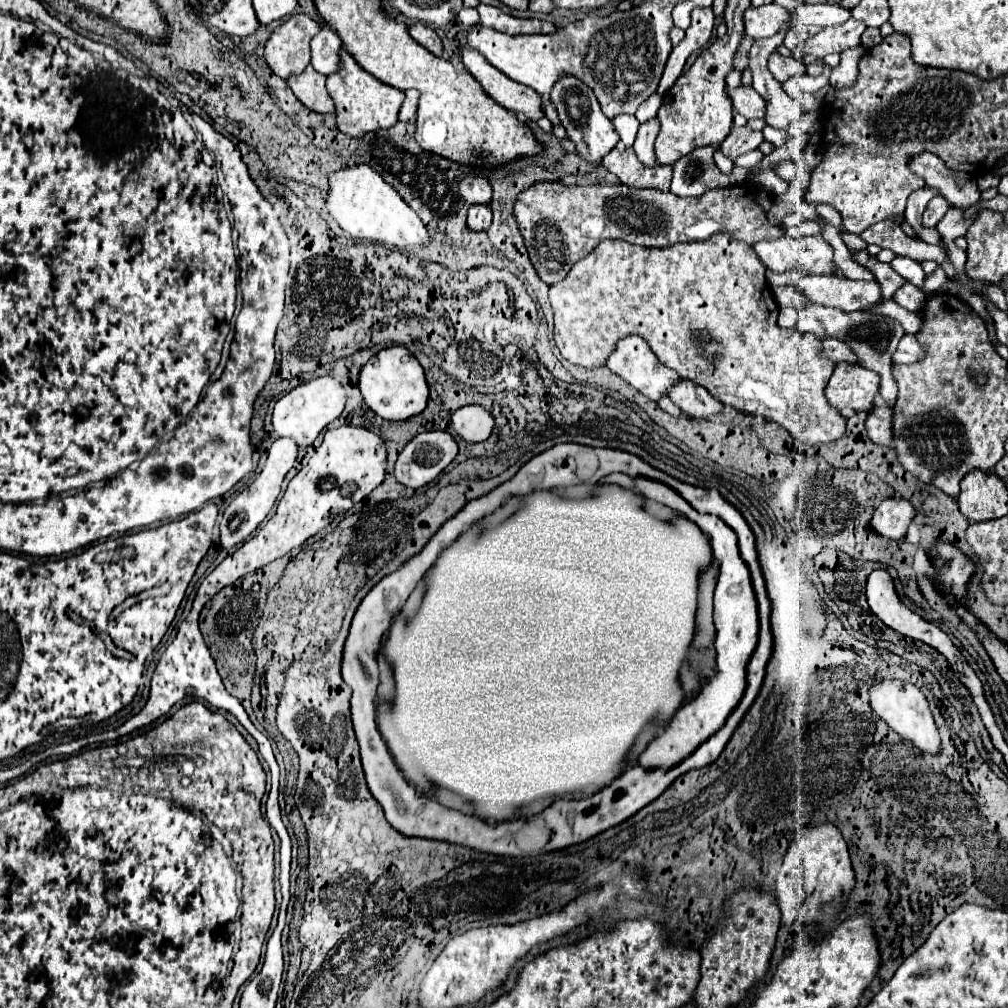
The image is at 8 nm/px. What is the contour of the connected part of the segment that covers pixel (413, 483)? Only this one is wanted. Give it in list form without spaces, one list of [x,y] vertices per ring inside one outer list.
[[[427,431],[413,437],[395,461],[395,477],[409,489],[431,483],[457,455],[457,443],[447,431]]]

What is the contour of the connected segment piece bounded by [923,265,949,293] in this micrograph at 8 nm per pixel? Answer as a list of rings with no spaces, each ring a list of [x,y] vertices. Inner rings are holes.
[[[937,265],[937,269],[935,269],[933,273],[925,275],[923,289],[925,289],[925,291],[931,291],[931,293],[935,293],[935,289],[943,287],[945,283],[949,283],[949,279],[947,279],[947,275],[945,275],[945,269],[943,269],[941,265]]]

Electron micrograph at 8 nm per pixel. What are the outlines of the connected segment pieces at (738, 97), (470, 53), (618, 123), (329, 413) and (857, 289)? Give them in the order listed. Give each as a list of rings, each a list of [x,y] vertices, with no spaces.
[[[753,87],[729,91],[733,107],[747,119],[765,119],[765,99]]]
[[[463,49],[461,59],[471,75],[481,83],[483,91],[489,93],[489,97],[493,97],[505,109],[513,113],[525,113],[525,119],[531,121],[539,121],[541,117],[545,117],[541,109],[541,95],[535,93],[535,89],[513,83],[513,79],[505,77],[499,69],[489,65],[487,59],[473,49]]]
[[[621,115],[621,117],[615,117],[613,119],[613,125],[617,129],[617,133],[621,135],[621,141],[631,147],[633,141],[635,141],[635,135],[637,135],[637,129],[639,129],[639,121],[635,119],[635,115]]]
[[[317,377],[307,383],[297,385],[289,393],[285,393],[273,409],[271,415],[271,425],[273,425],[273,435],[275,437],[289,437],[293,439],[299,447],[309,447],[313,445],[315,437],[333,421],[341,415],[345,407],[345,391],[341,383],[333,377]]]
[[[807,275],[799,281],[799,291],[817,305],[841,311],[859,311],[881,301],[877,281],[851,281],[839,275]]]

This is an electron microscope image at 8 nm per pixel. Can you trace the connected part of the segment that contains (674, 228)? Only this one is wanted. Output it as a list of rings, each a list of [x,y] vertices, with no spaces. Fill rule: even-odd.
[[[539,181],[517,195],[513,215],[525,239],[525,247],[535,271],[547,285],[553,285],[561,281],[579,259],[587,257],[601,239],[623,239],[645,247],[667,247],[679,241],[705,241],[721,231],[727,231],[733,239],[743,241],[747,245],[755,245],[763,239],[777,239],[785,233],[783,217],[789,215],[793,211],[793,205],[805,197],[807,187],[809,181],[791,181],[789,191],[777,201],[777,197],[769,197],[767,191],[757,191],[757,187],[751,189],[745,185],[709,189],[701,197],[677,197],[673,193],[663,193],[657,189],[635,189],[623,183],[577,187],[565,185],[563,181]]]

